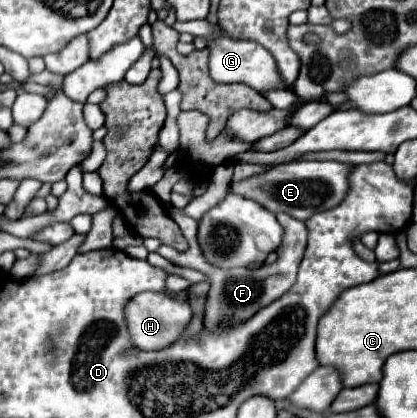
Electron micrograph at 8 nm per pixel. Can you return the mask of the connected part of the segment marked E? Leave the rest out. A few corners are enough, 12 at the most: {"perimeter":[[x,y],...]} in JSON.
{"perimeter":[[291,161],[231,183],[305,221],[339,205],[351,165]]}

